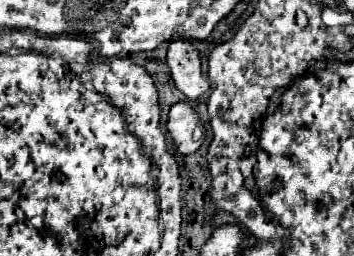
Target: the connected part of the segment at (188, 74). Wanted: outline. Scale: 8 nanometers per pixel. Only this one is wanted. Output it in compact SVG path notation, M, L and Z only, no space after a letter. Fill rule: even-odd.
M173 40L169 44L167 64L177 90L181 90L189 100L197 100L211 88L201 70L201 56L189 40Z

